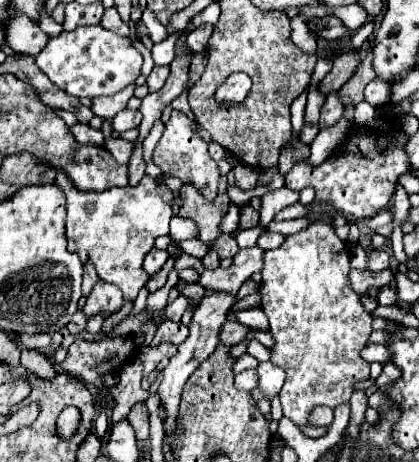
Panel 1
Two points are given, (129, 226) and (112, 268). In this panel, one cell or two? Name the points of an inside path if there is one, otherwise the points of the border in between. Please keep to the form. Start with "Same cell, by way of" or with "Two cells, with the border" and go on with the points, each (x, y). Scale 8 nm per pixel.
Same cell, by way of (119, 245)

